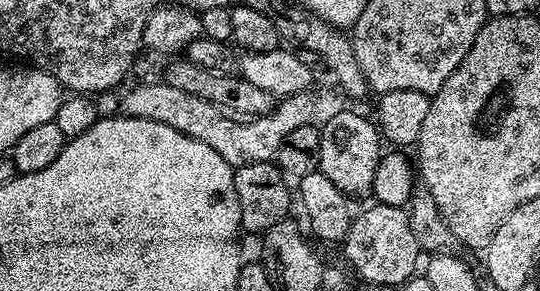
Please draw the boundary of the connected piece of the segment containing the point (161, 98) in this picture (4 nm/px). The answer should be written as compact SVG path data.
M157 80L133 87L123 98L122 113L128 118L148 118L157 120L157 124L169 124L169 128L177 128L177 132L193 140L201 140L201 144L209 144L209 148L213 148L217 156L224 158L234 168L272 161L285 136L289 136L293 128L312 125L315 102L311 96L307 92L295 94L292 98L282 99L270 114L240 120L199 96L193 96L192 93L170 87L163 80Z

